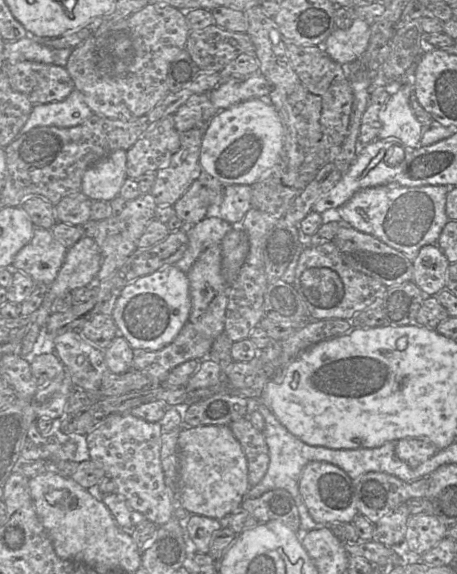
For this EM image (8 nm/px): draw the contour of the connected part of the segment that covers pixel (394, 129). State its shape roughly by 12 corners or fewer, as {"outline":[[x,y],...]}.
{"outline":[[403,83],[380,113],[377,139],[420,147],[425,128],[414,116],[413,83]]}

